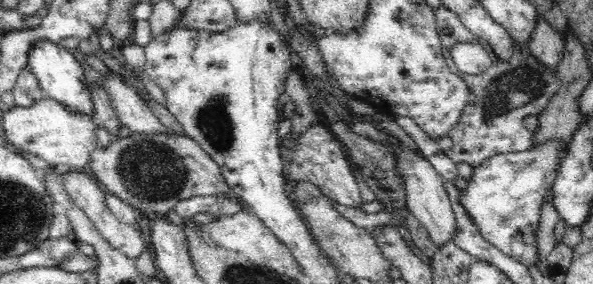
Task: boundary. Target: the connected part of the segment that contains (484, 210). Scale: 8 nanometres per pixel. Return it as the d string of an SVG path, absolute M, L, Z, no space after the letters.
M545 140L539 146L531 146L523 152L508 152L490 156L481 166L473 167L473 175L467 181L467 187L460 192L459 202L479 229L480 235L507 256L527 266L538 264L537 240L535 233L539 226L541 205L545 194L552 190L554 178L559 174L562 158L568 150L568 144L562 146L560 140Z

